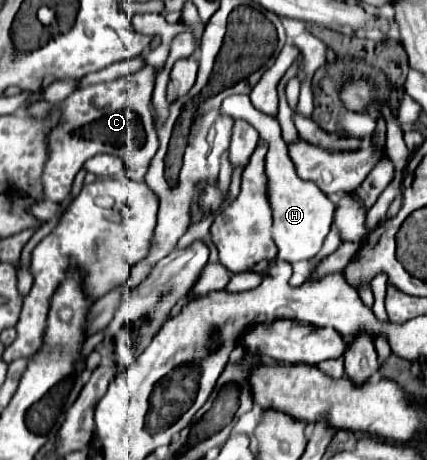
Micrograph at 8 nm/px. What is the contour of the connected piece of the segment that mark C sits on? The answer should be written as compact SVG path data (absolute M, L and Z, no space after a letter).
M144 65L144 71L136 71L110 83L78 89L60 103L64 123L50 133L50 157L42 177L44 195L48 201L66 201L72 195L76 173L90 157L98 153L112 153L122 157L128 169L128 177L134 181L144 181L150 159L158 151L154 115L150 109L154 79L156 69L152 65Z

